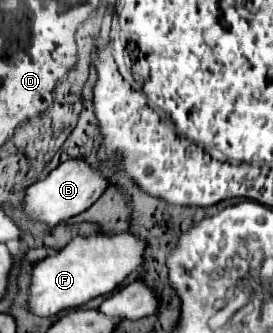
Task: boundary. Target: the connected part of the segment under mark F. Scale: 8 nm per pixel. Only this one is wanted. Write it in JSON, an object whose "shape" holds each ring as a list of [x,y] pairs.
{"shape":[[[130,233],[116,235],[90,235],[88,239],[76,237],[56,255],[46,257],[32,265],[30,289],[26,299],[26,311],[38,317],[52,317],[64,309],[76,309],[92,297],[110,293],[130,273],[142,265],[144,243]]]}

